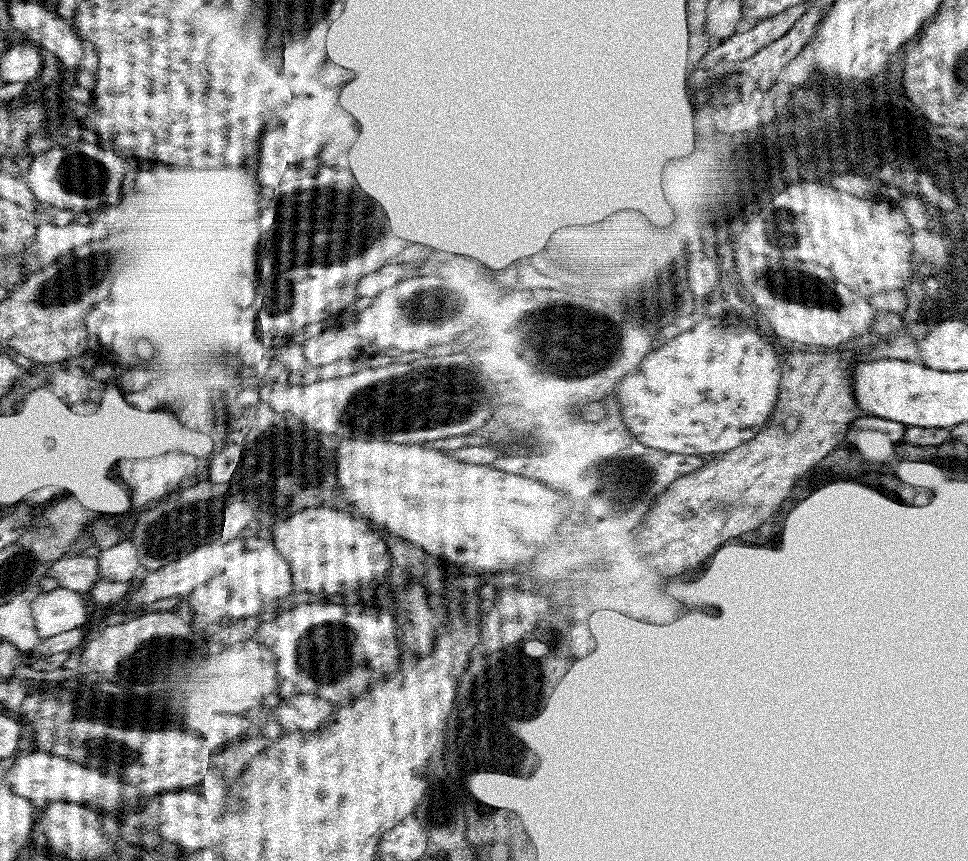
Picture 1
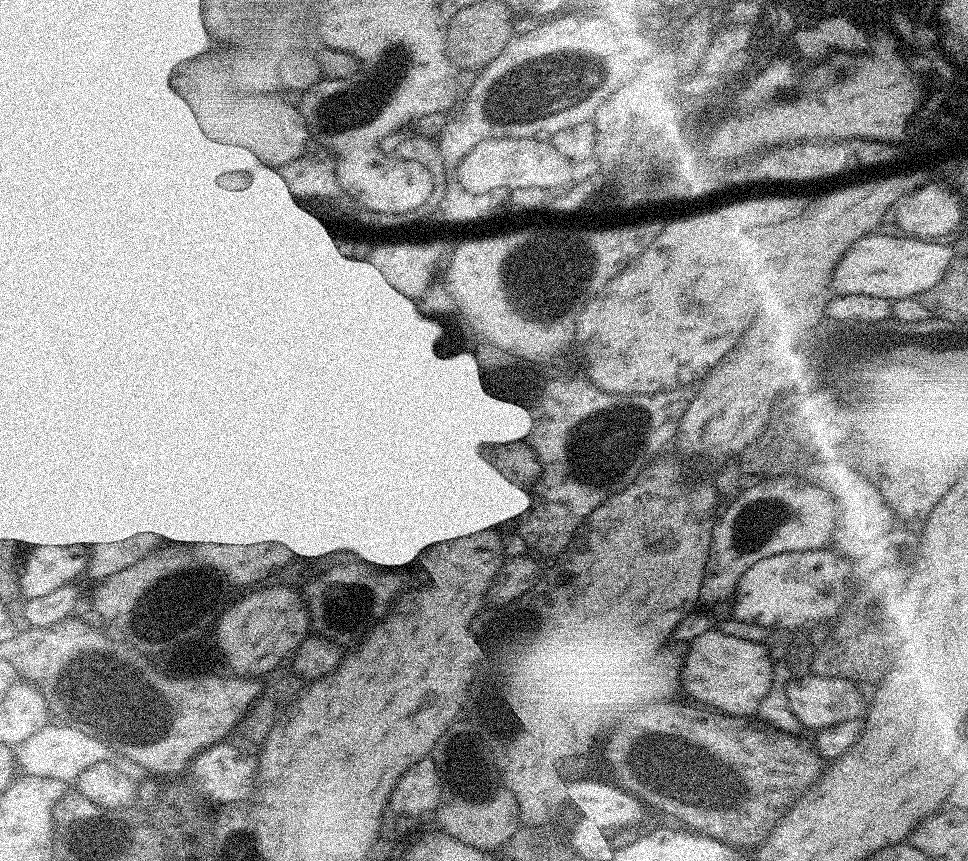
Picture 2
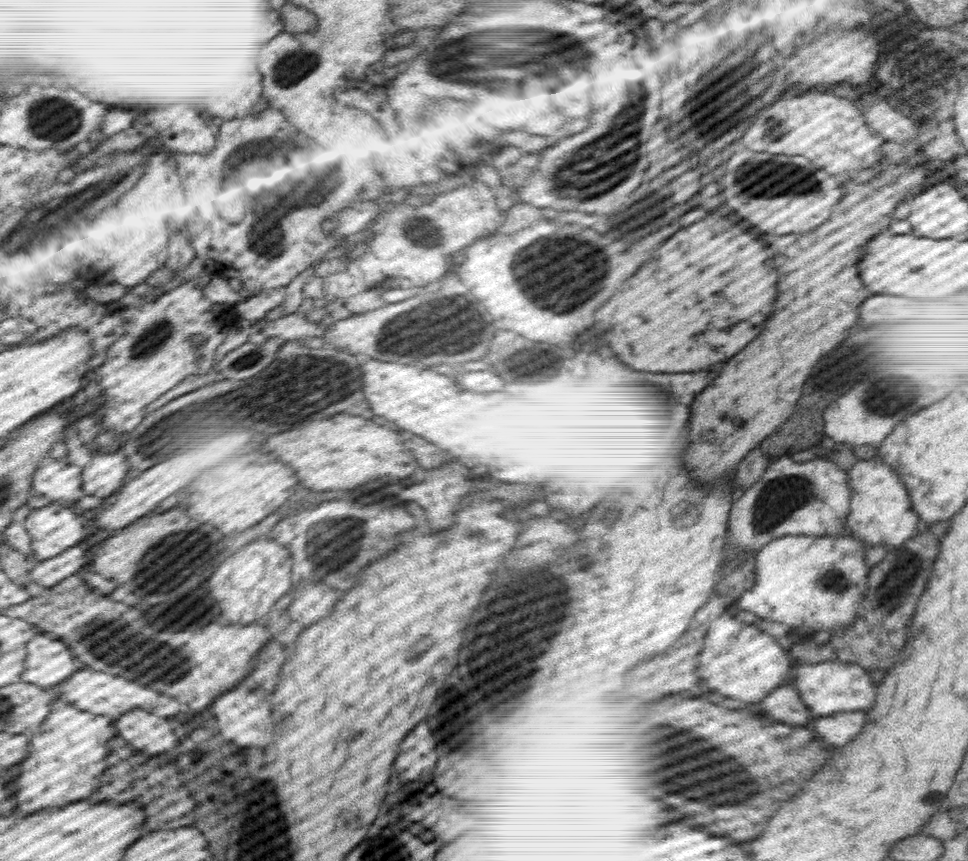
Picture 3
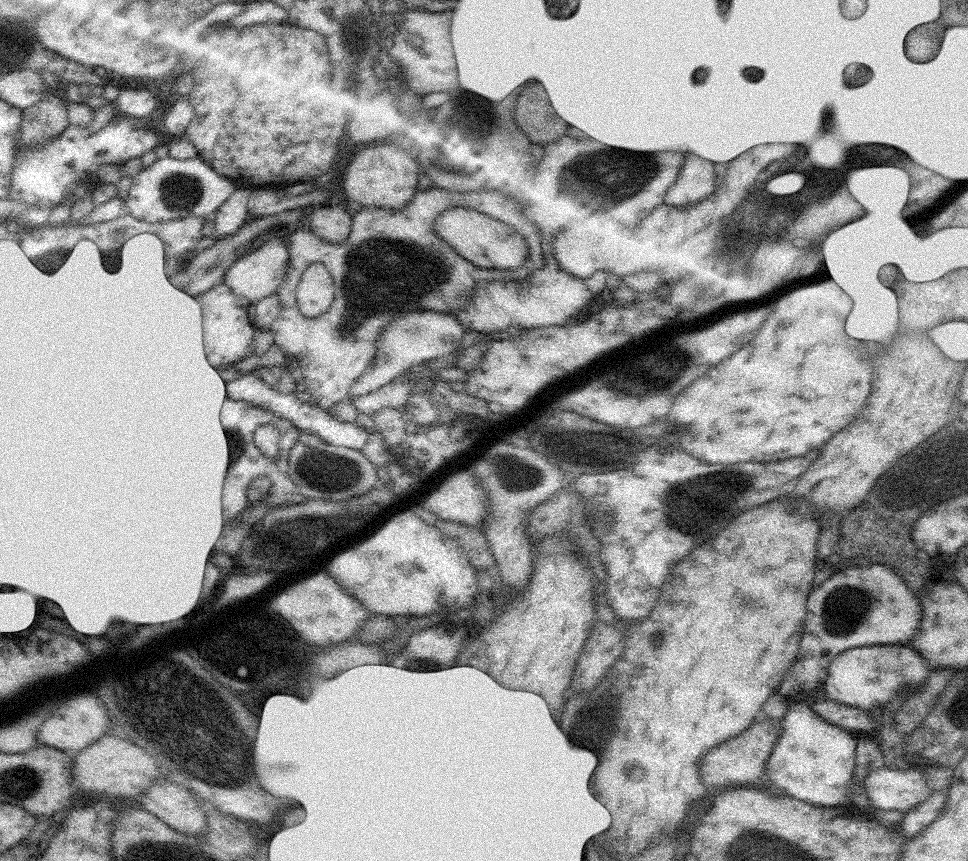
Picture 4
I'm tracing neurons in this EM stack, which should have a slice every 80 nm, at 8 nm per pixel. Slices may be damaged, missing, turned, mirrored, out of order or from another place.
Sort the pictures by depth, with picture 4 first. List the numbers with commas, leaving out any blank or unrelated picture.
4, 2, 3, 1

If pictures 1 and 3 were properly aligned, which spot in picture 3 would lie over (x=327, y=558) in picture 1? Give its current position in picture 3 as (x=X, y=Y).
(x=349, y=460)

